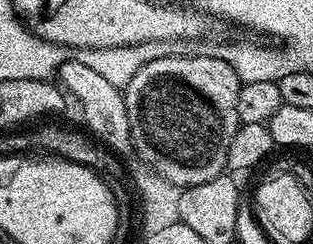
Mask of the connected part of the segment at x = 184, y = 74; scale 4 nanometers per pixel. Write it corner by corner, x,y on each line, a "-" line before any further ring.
165,55
154,58
150,63
146,63
134,75
134,79
130,79
130,83
123,86
122,92
124,102
126,103
126,111
130,119
130,135
132,136
131,148
136,149
140,155
139,160
145,166
164,177
171,184
179,187
187,187
197,185
198,183
210,183
210,179
221,176
228,169
228,152
230,151
230,141
234,139
234,135
240,130
240,116
238,115
238,95
240,94
240,86
242,82
234,71
232,64
223,56
220,57
171,57

